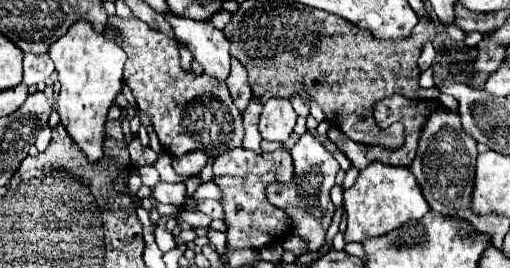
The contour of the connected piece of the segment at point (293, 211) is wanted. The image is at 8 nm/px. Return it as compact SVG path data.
M306 132L290 150L294 160L294 182L290 184L278 184L272 182L266 188L266 198L272 206L284 210L292 220L292 234L302 238L306 242L306 252L320 252L326 230L330 226L334 204L330 200L330 188L334 186L336 172L340 170L334 156L310 134Z

